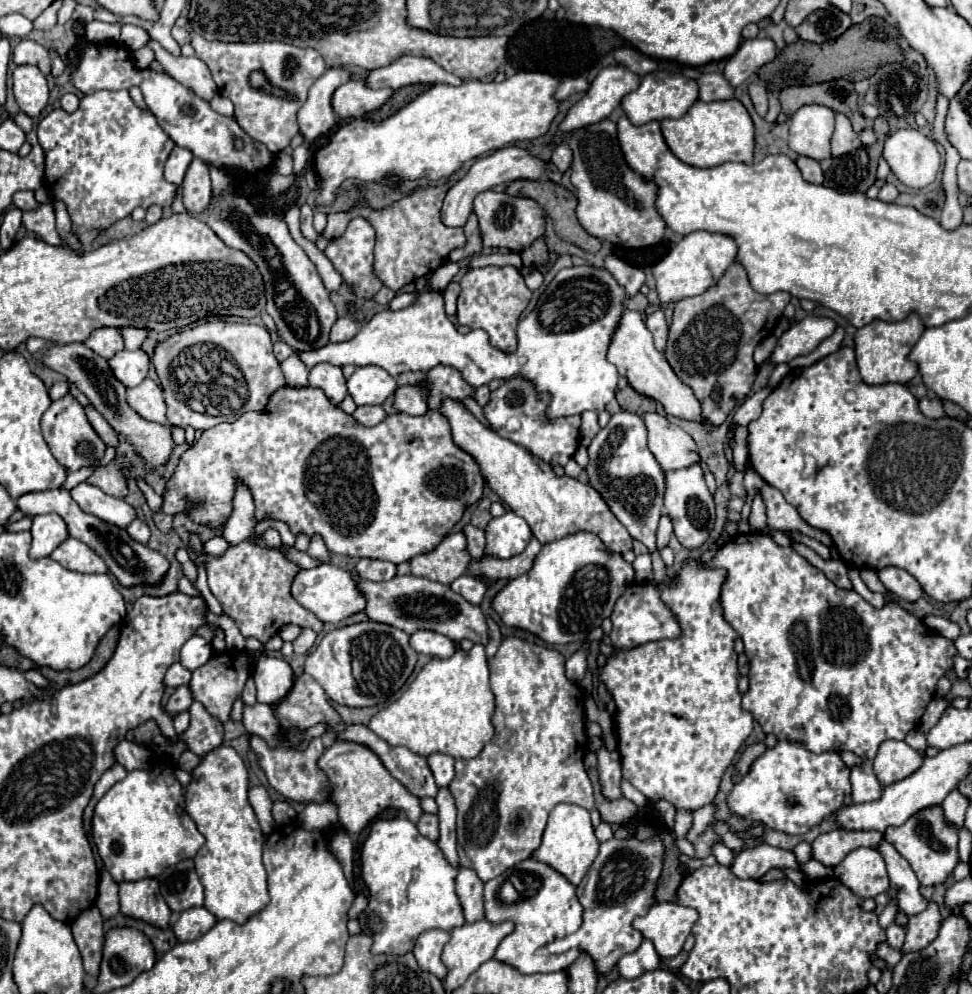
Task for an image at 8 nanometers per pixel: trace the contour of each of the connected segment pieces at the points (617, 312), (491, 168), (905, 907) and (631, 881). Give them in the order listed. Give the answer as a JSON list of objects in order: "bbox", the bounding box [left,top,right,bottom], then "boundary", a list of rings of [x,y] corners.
[{"bbox":[297,265,625,419],"boundary":[[[579,265],[579,267],[569,267],[561,269],[555,279],[549,283],[549,287],[543,291],[539,297],[535,309],[519,323],[517,329],[517,339],[519,347],[515,355],[503,355],[497,349],[489,345],[489,335],[483,329],[469,331],[467,335],[457,333],[455,325],[447,319],[445,309],[443,309],[443,295],[439,291],[425,290],[425,281],[431,274],[421,277],[415,281],[416,290],[419,291],[419,297],[413,307],[401,309],[401,311],[381,311],[375,313],[359,331],[353,339],[343,341],[343,343],[327,343],[323,349],[313,349],[313,351],[303,351],[297,353],[297,357],[313,369],[321,361],[335,361],[337,367],[343,365],[377,365],[383,367],[389,375],[397,377],[405,371],[429,371],[435,365],[451,365],[461,371],[465,381],[473,387],[487,385],[491,379],[509,379],[513,375],[523,375],[529,379],[537,391],[547,391],[551,393],[551,405],[547,409],[547,415],[551,419],[555,417],[565,417],[565,415],[579,415],[587,409],[601,411],[605,405],[615,397],[617,391],[617,381],[619,373],[613,363],[607,361],[607,349],[611,345],[611,337],[615,335],[615,329],[623,317],[625,311],[625,287],[615,281],[615,277],[607,269],[599,269],[593,265]]]},{"bbox":[441,147,547,227],"boundary":[[[503,147],[491,155],[485,155],[485,157],[479,157],[473,167],[465,173],[463,179],[459,179],[447,193],[445,201],[443,201],[443,209],[441,209],[441,217],[443,217],[443,223],[449,225],[449,227],[463,227],[471,215],[471,207],[473,207],[473,199],[477,193],[481,191],[487,191],[487,189],[493,189],[495,185],[499,183],[511,183],[511,181],[517,181],[517,179],[541,179],[547,171],[547,163],[537,159],[535,155],[531,155],[527,149],[521,149],[521,147]]]},{"bbox":[877,839,927,917],"boundary":[[[885,839],[879,841],[877,851],[883,855],[883,859],[887,863],[887,873],[891,879],[889,897],[895,899],[899,903],[901,911],[905,911],[909,917],[921,913],[927,907],[927,901],[919,893],[919,881],[917,881],[911,865],[907,865],[907,859]]]},{"bbox":[539,837,663,977],"boundary":[[[659,837],[649,841],[631,839],[609,839],[601,843],[599,855],[595,857],[587,877],[577,887],[577,899],[583,905],[583,925],[579,931],[565,939],[555,939],[553,943],[539,949],[539,953],[553,953],[561,955],[569,949],[579,949],[581,953],[589,955],[595,961],[595,973],[605,977],[613,971],[619,959],[627,953],[633,953],[643,935],[631,927],[631,921],[637,915],[647,913],[653,905],[653,893],[657,879],[663,867],[663,845]]]}]

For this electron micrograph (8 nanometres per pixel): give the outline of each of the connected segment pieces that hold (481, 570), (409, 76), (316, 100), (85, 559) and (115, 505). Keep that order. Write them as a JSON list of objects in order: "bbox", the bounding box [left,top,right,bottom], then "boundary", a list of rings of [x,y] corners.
[{"bbox":[469,537,541,583],"boundary":[[[533,537],[529,547],[517,557],[499,559],[499,557],[483,555],[481,559],[473,559],[469,563],[469,573],[473,577],[479,577],[483,583],[501,581],[501,579],[515,579],[531,569],[533,559],[539,553],[539,549],[541,549],[541,543]]]},{"bbox":[363,55,461,89],"boundary":[[[403,55],[395,59],[391,65],[371,69],[367,71],[363,81],[367,81],[367,87],[371,89],[381,89],[381,87],[399,89],[411,83],[449,83],[449,85],[461,83],[457,75],[445,71],[435,61],[417,55]]]},{"bbox":[297,69,349,147],"boundary":[[[327,69],[309,89],[309,97],[297,111],[299,131],[309,147],[317,137],[329,133],[337,125],[337,115],[331,109],[333,91],[349,81],[349,73],[343,69]]]},{"bbox":[51,539,107,573],"boundary":[[[65,539],[53,553],[51,559],[61,563],[65,569],[77,571],[77,573],[107,573],[105,561],[83,541],[79,539]]]},{"bbox":[69,481,135,527],"boundary":[[[83,481],[83,483],[75,485],[69,493],[77,501],[81,511],[91,513],[111,525],[127,527],[135,519],[135,509],[129,503],[103,493],[97,485]]]}]

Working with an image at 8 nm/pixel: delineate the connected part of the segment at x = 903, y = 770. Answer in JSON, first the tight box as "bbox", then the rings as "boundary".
{"bbox":[873,741,923,785],"boundary":[[[887,741],[881,743],[879,753],[873,761],[875,775],[881,781],[881,785],[893,785],[895,781],[901,781],[903,777],[909,777],[915,773],[923,763],[921,755],[887,755]]]}

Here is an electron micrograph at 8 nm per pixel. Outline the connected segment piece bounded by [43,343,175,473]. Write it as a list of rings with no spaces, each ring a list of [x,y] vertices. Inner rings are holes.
[[[69,343],[69,345],[61,345],[61,347],[53,347],[45,357],[43,363],[49,365],[51,369],[55,369],[57,373],[63,373],[71,383],[75,383],[79,387],[81,393],[85,393],[85,397],[91,401],[91,405],[107,419],[107,423],[127,439],[127,443],[135,449],[135,453],[145,461],[145,467],[149,473],[163,473],[169,457],[175,451],[175,441],[171,435],[171,427],[169,425],[161,425],[161,423],[151,423],[145,421],[143,417],[139,417],[127,403],[125,399],[125,387],[115,379],[115,375],[111,373],[107,361],[99,355],[95,355],[91,349],[87,349],[83,343]]]

